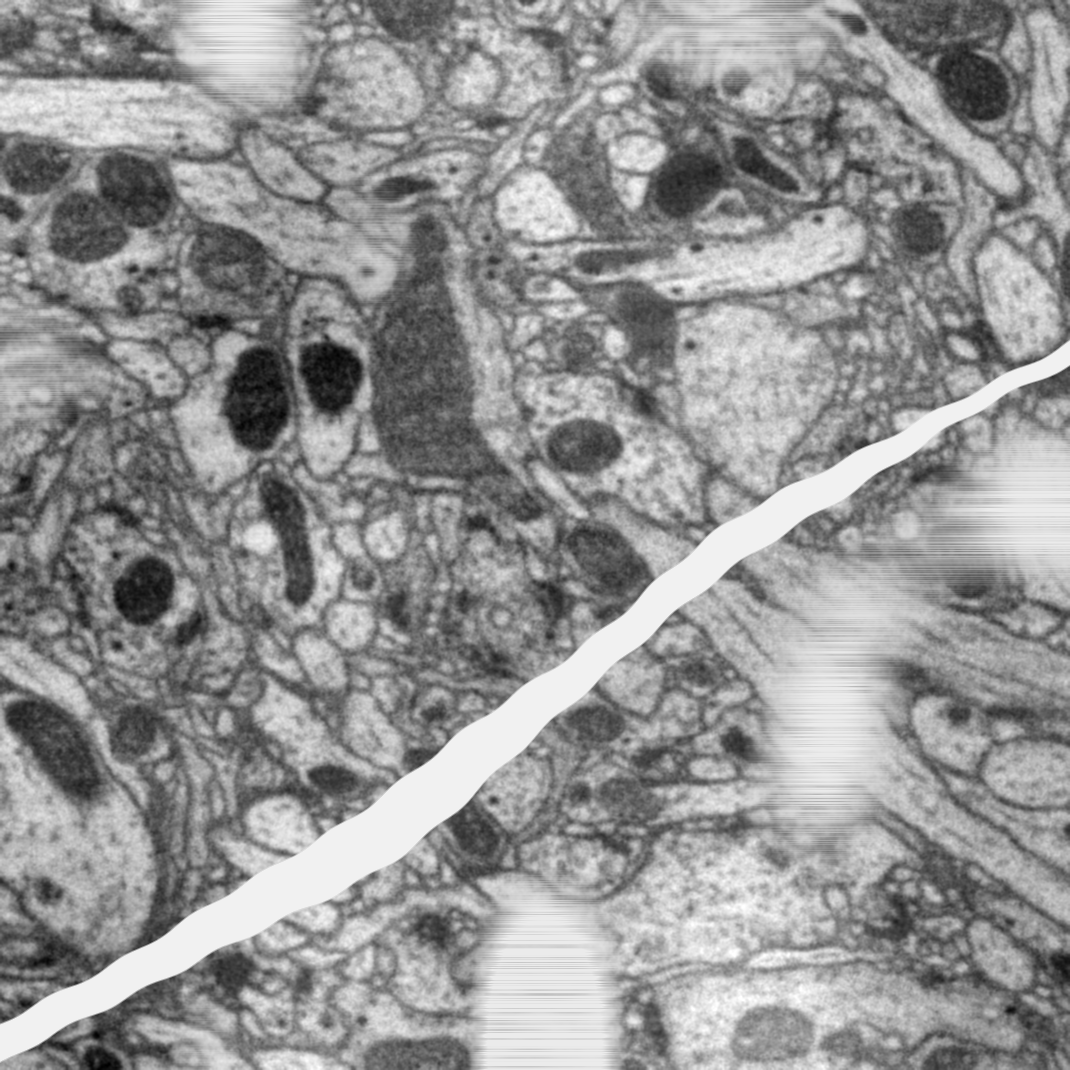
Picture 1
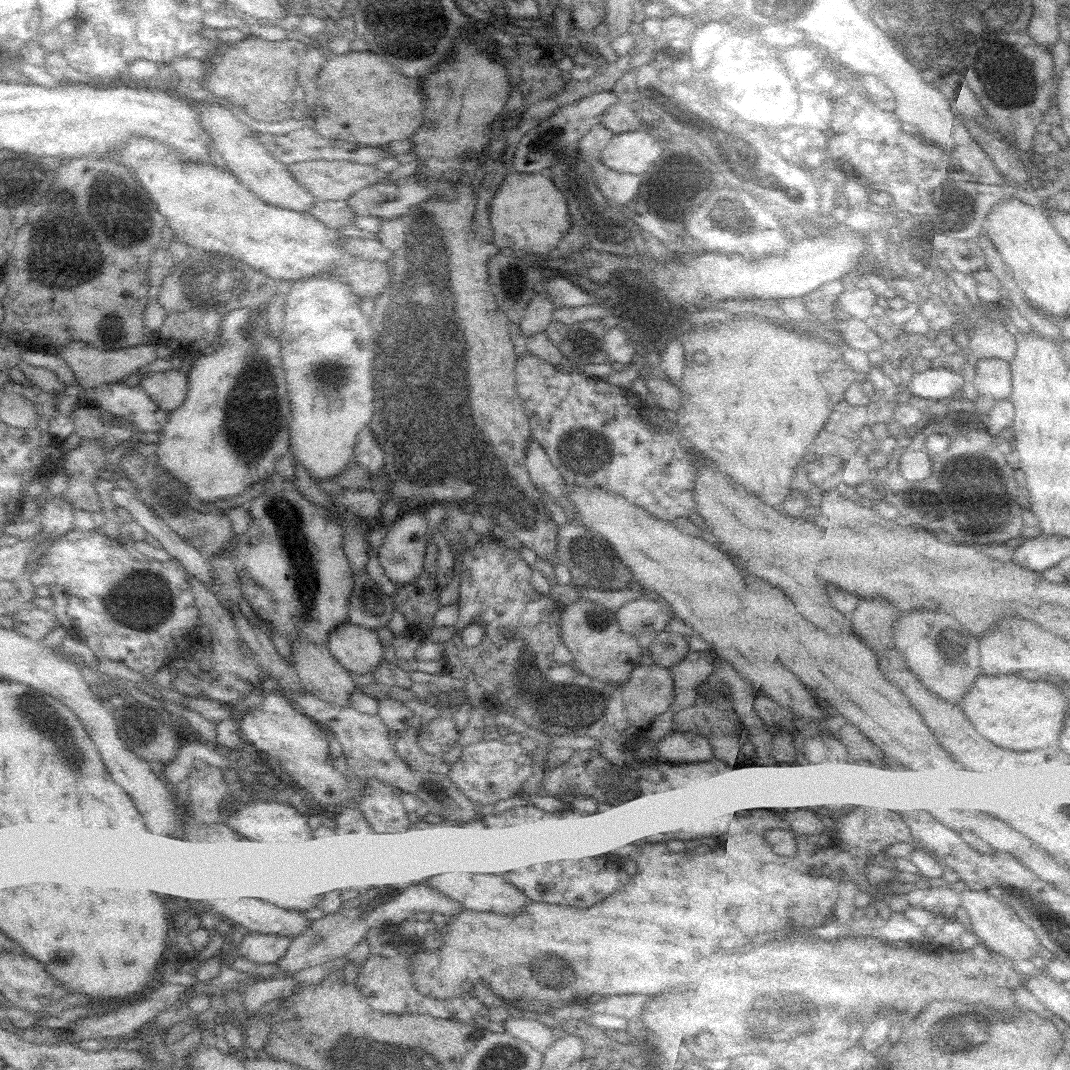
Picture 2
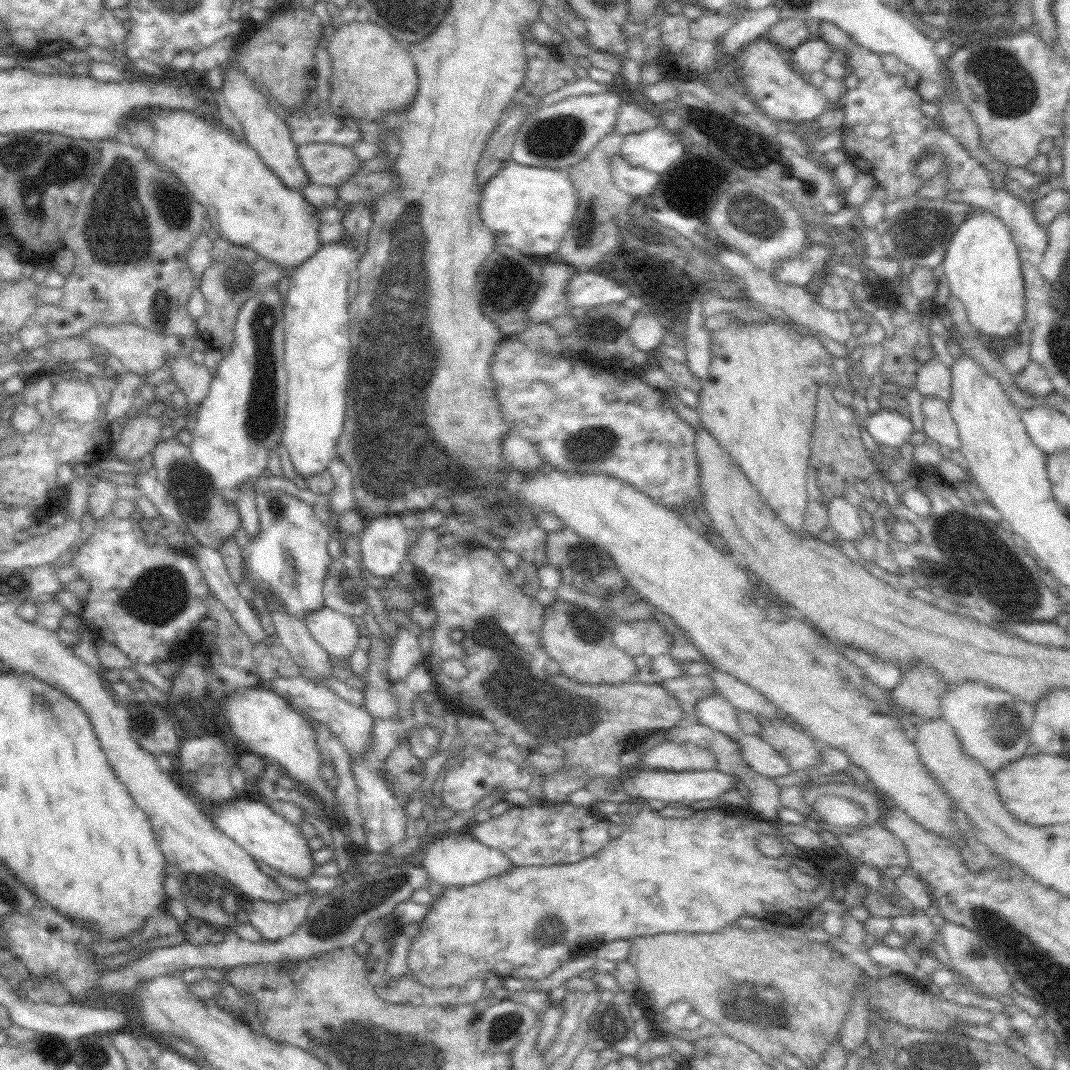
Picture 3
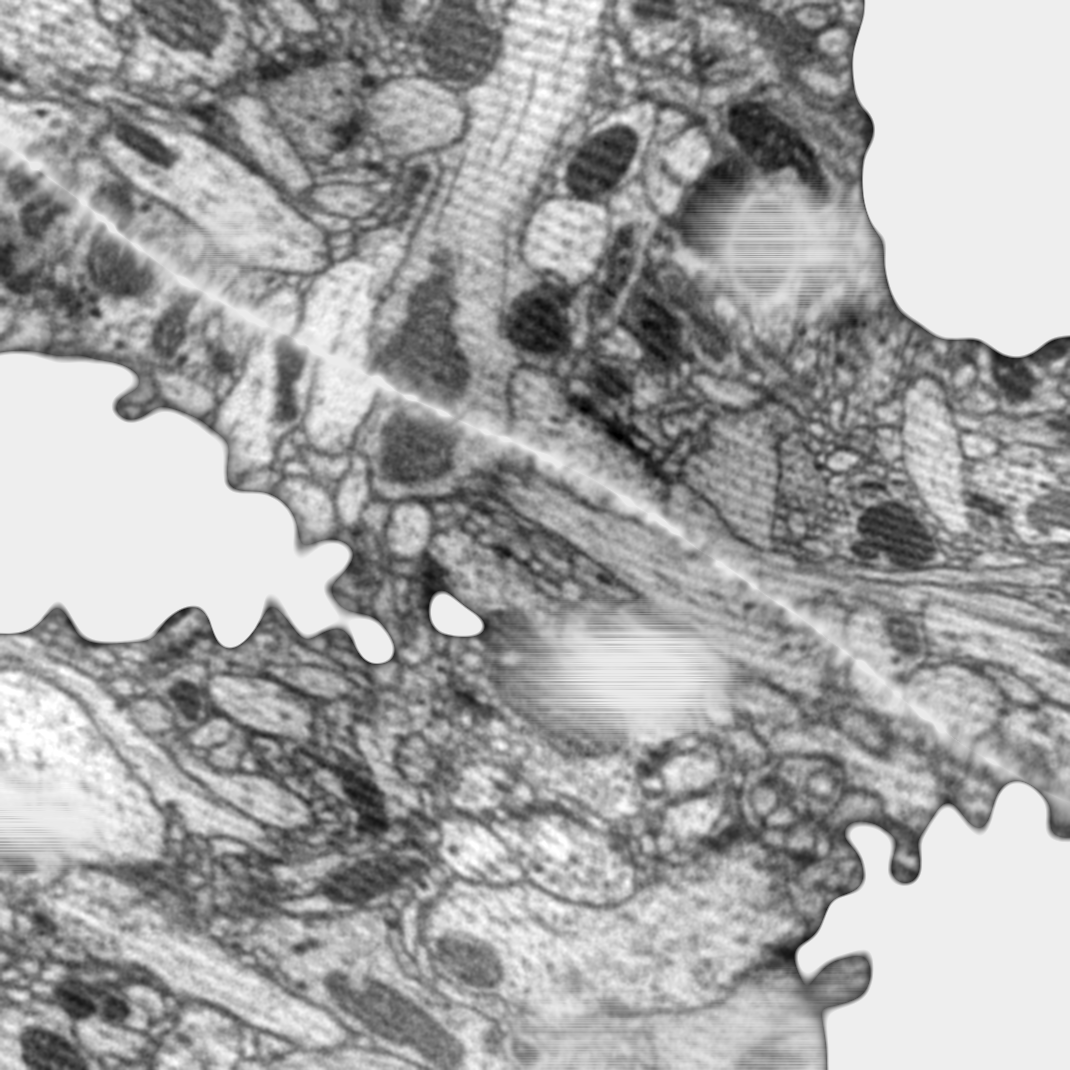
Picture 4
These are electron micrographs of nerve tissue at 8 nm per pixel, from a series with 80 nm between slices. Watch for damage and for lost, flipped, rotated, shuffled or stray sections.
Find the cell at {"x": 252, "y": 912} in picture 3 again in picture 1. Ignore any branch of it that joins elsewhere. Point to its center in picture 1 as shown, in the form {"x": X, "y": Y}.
{"x": 272, "y": 937}

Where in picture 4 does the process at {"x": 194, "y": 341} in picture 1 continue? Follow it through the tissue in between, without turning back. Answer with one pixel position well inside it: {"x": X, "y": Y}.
{"x": 191, "y": 399}

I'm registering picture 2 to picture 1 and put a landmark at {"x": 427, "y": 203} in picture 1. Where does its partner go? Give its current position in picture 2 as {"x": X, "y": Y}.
{"x": 427, "y": 212}

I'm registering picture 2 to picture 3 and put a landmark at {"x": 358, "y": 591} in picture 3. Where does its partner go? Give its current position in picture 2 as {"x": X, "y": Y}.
{"x": 379, "y": 595}

